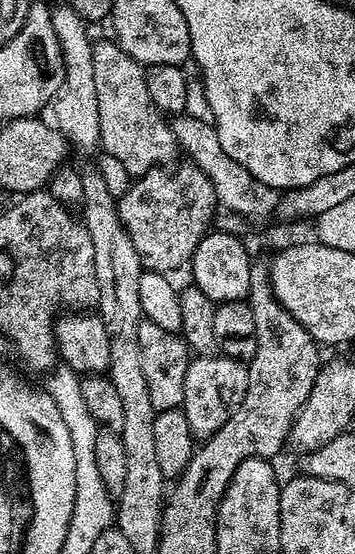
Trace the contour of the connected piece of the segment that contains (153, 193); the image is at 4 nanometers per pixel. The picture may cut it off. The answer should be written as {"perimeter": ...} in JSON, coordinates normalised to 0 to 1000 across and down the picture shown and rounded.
{"perimeter":[[[515,291],[507,301],[490,301],[434,301],[420,312],[389,318],[366,332],[358,347],[330,359],[341,406],[352,410],[363,435],[375,435],[386,464],[420,489],[485,493],[482,489],[499,487],[501,482],[524,484],[546,464],[558,439],[597,415],[594,401],[606,403],[611,395],[611,368],[589,319],[577,319],[572,307],[535,291]]]}

